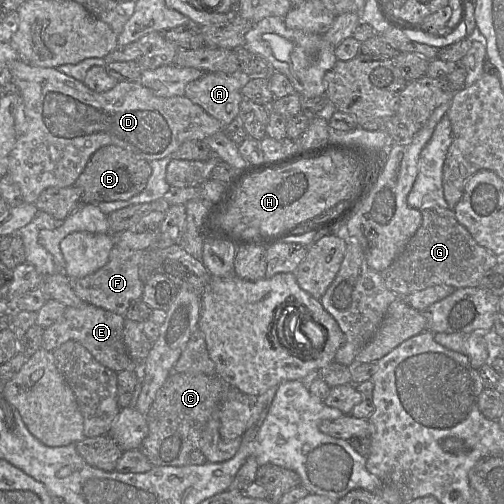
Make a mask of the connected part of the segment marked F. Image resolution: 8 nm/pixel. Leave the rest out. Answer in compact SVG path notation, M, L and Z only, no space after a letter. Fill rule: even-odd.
M114 245L107 263L94 273L78 280L72 280L73 290L84 302L125 315L131 302L140 299L144 283L139 277L142 250L132 250Z

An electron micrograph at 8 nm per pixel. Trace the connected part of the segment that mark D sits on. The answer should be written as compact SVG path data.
M21 59L12 61L9 70L12 82L19 88L24 104L26 130L17 138L9 154L7 174L19 186L25 203L35 203L42 191L47 188L74 185L92 154L103 146L119 146L150 162L170 156L186 141L204 140L223 131L220 121L185 95L158 96L139 80L119 81L108 91L95 92L83 81L78 81L56 68L34 66Z

